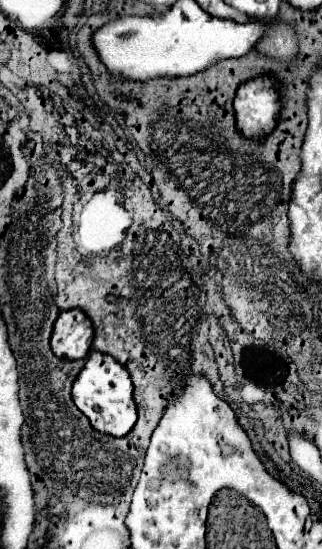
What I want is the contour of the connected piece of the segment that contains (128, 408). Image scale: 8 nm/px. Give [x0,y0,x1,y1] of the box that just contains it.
[72,351,136,437]

